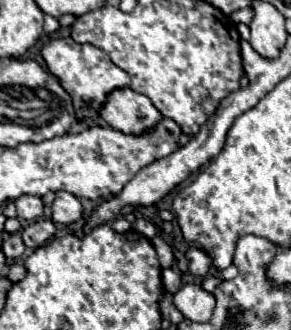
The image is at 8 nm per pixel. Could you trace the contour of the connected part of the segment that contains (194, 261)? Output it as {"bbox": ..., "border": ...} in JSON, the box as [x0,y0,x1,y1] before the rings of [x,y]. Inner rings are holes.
{"bbox":[185,246,211,278],"border":[[[189,246],[185,252],[185,258],[189,260],[189,272],[197,278],[205,278],[207,270],[211,266],[211,256],[197,246]]]}

